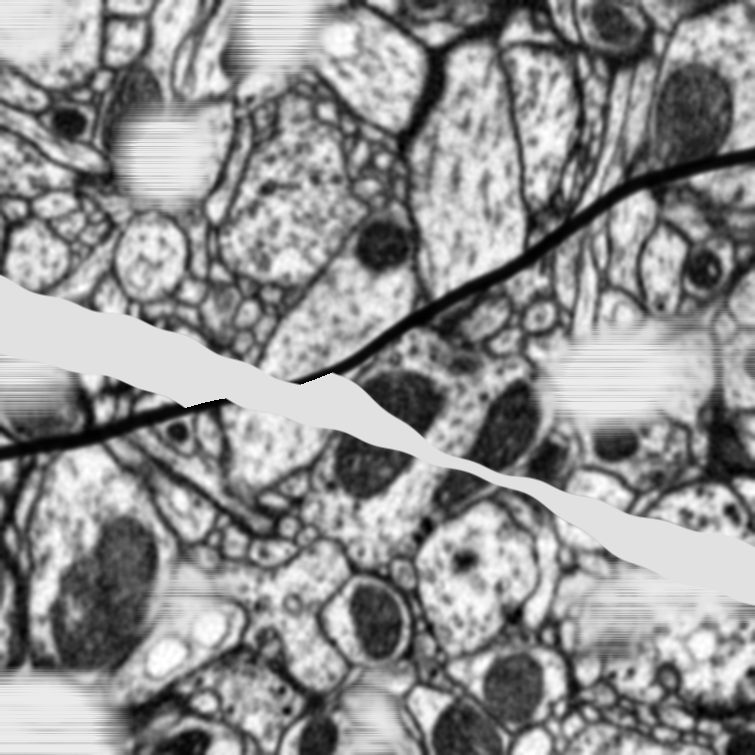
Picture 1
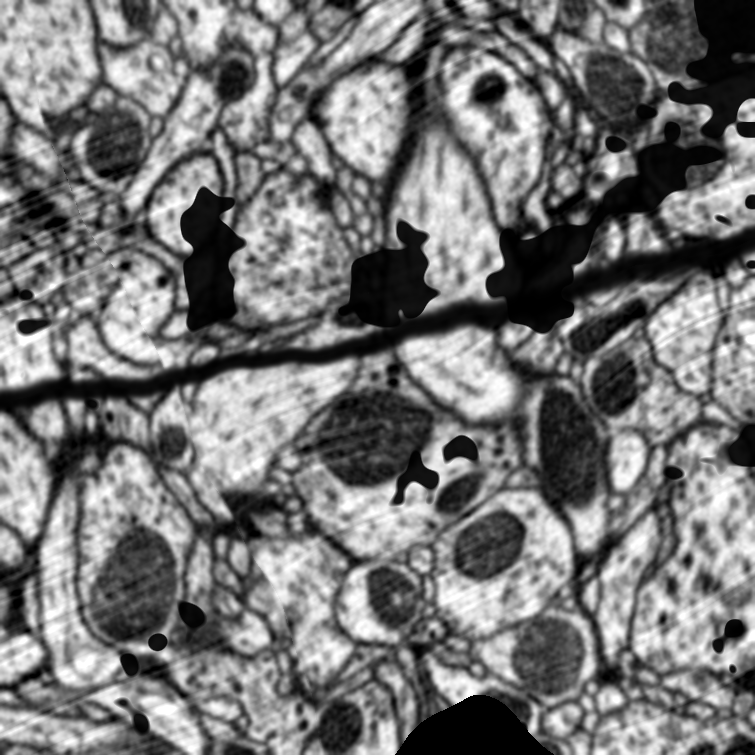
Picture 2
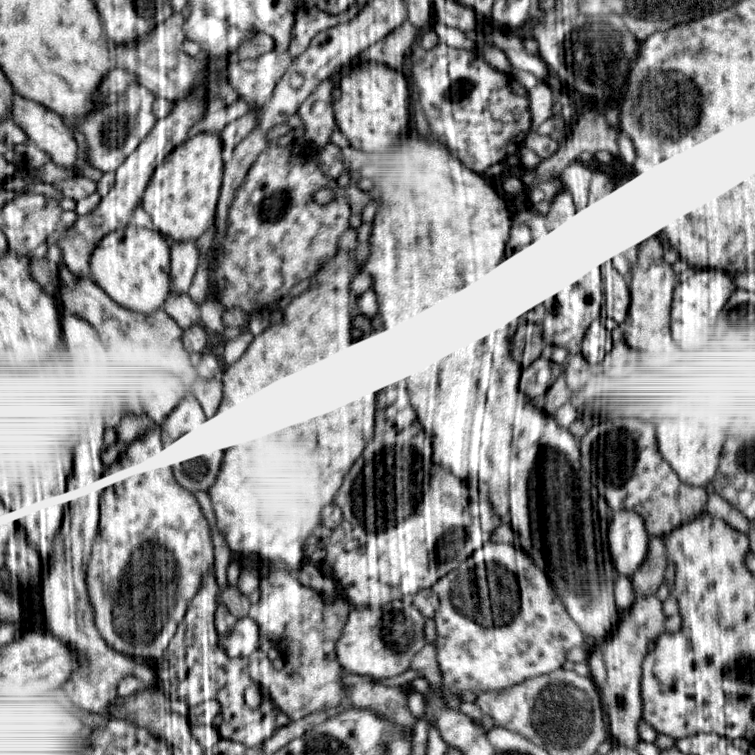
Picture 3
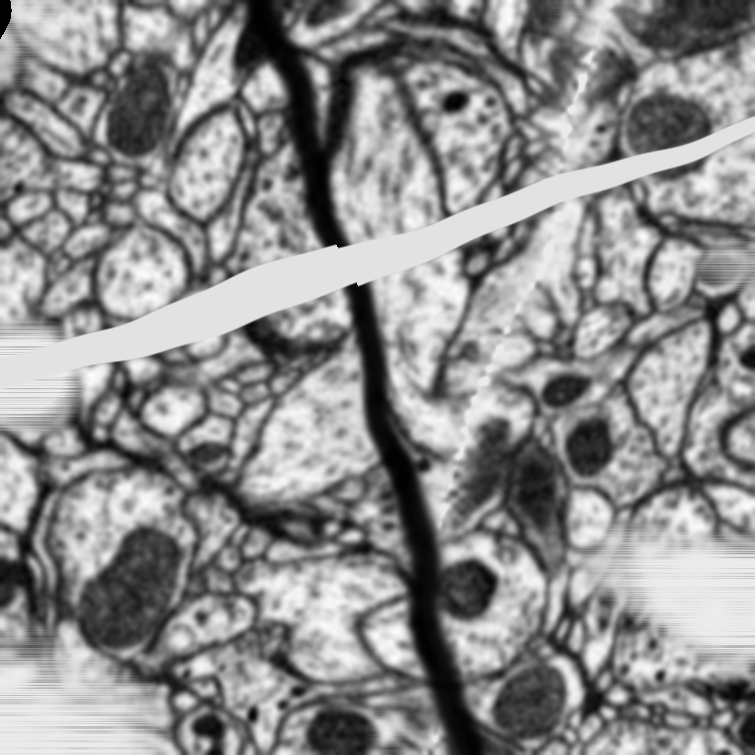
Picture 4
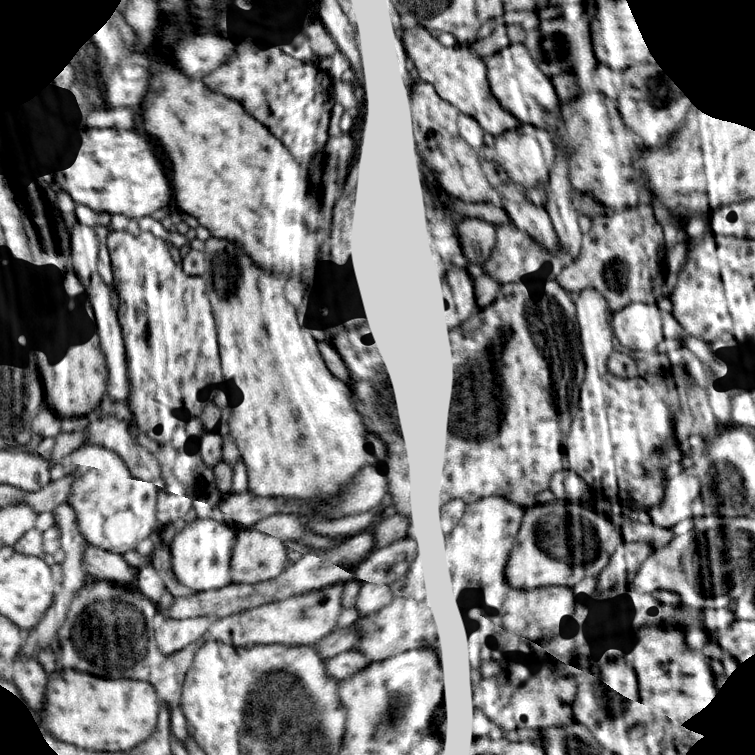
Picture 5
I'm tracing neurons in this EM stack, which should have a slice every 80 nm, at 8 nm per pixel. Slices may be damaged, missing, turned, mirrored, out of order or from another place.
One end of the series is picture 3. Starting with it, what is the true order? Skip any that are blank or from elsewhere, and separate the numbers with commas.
3, 2, 4, 1, 5

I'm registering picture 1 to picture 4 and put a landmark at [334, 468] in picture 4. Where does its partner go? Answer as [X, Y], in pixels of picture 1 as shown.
[286, 466]

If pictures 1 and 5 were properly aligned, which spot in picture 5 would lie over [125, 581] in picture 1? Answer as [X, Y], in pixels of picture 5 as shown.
[298, 712]

